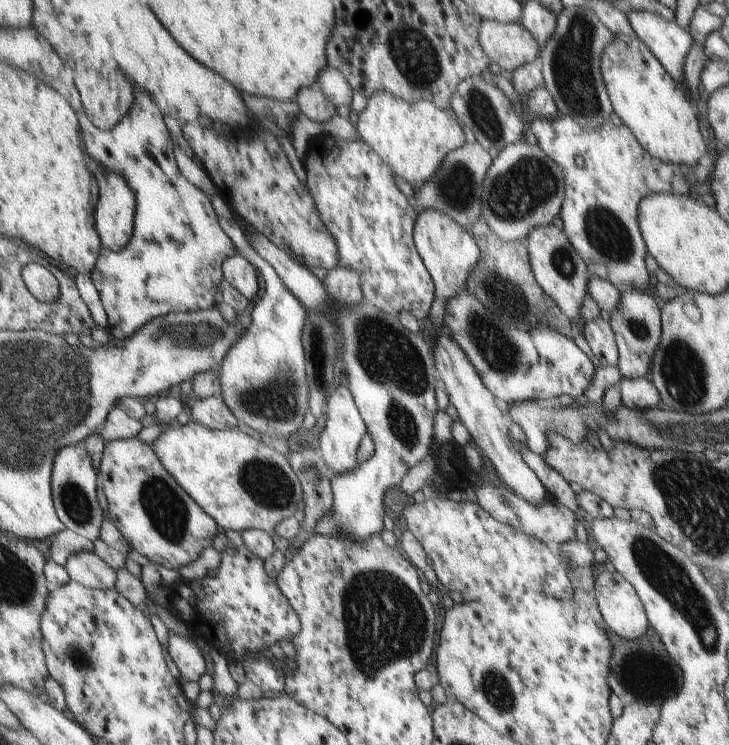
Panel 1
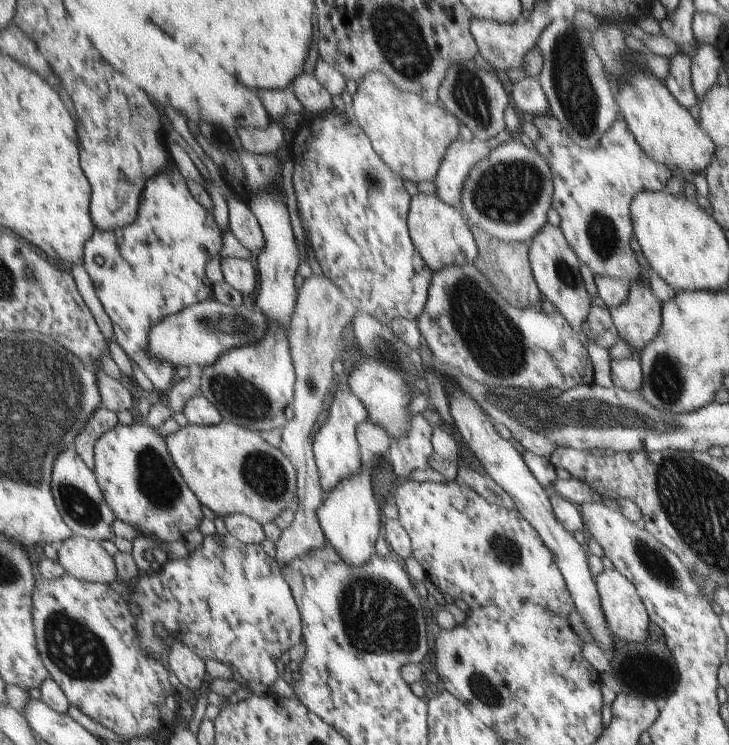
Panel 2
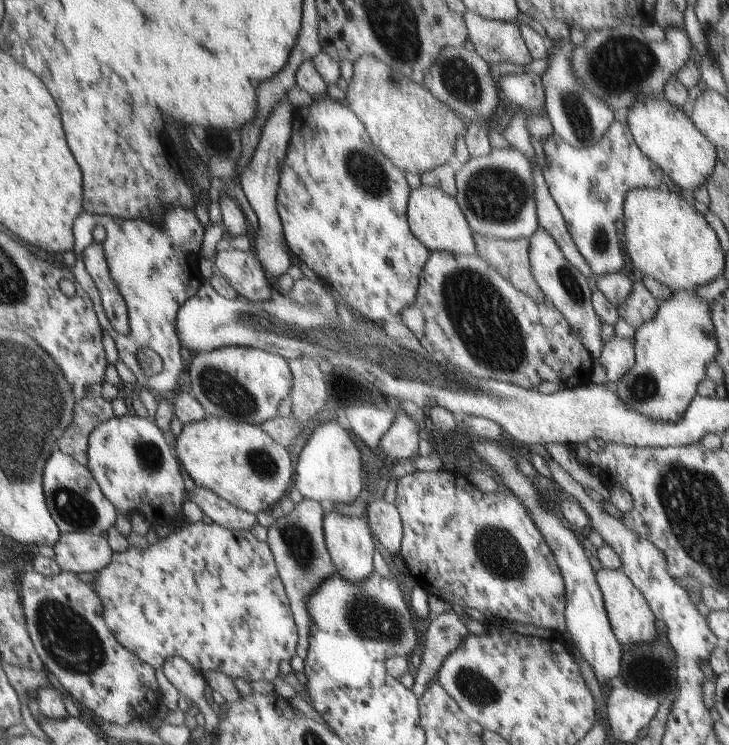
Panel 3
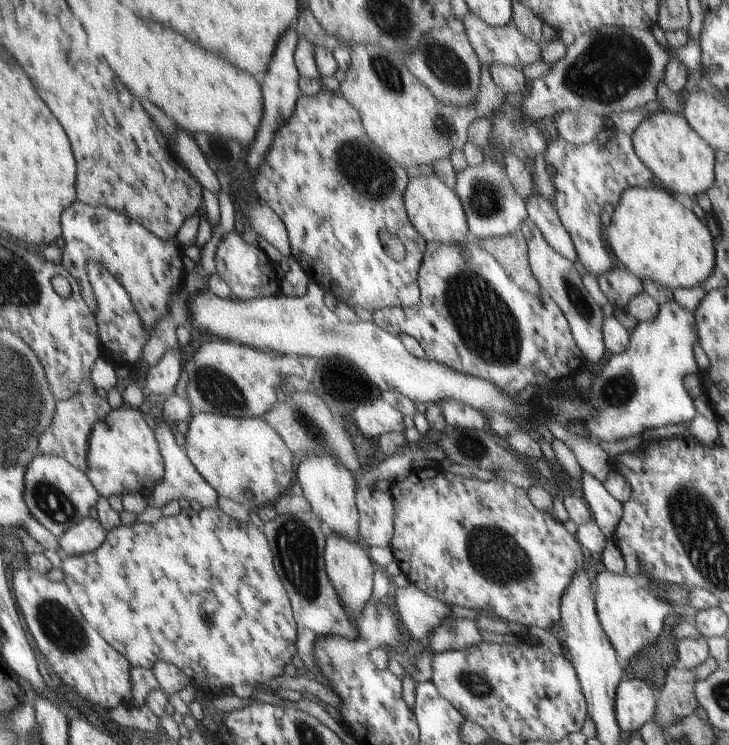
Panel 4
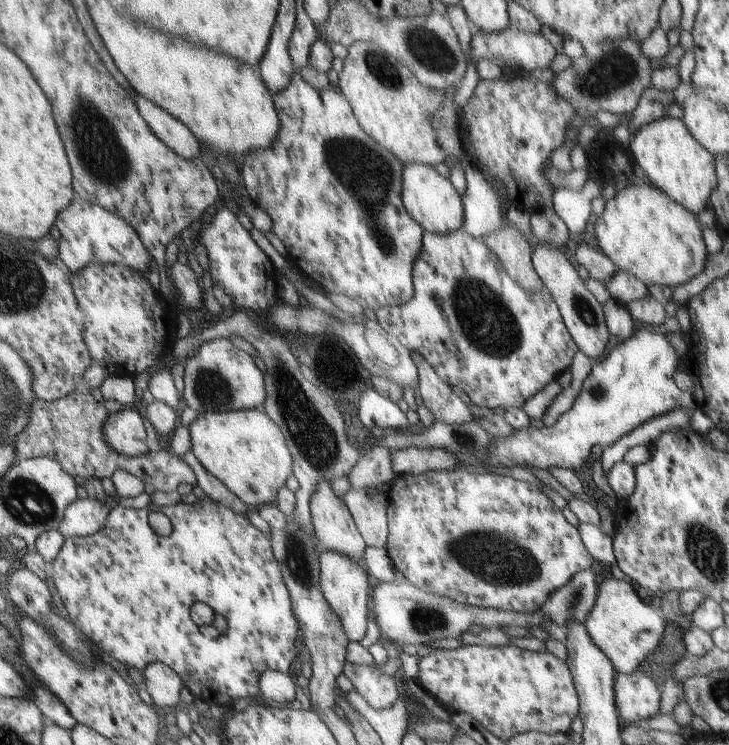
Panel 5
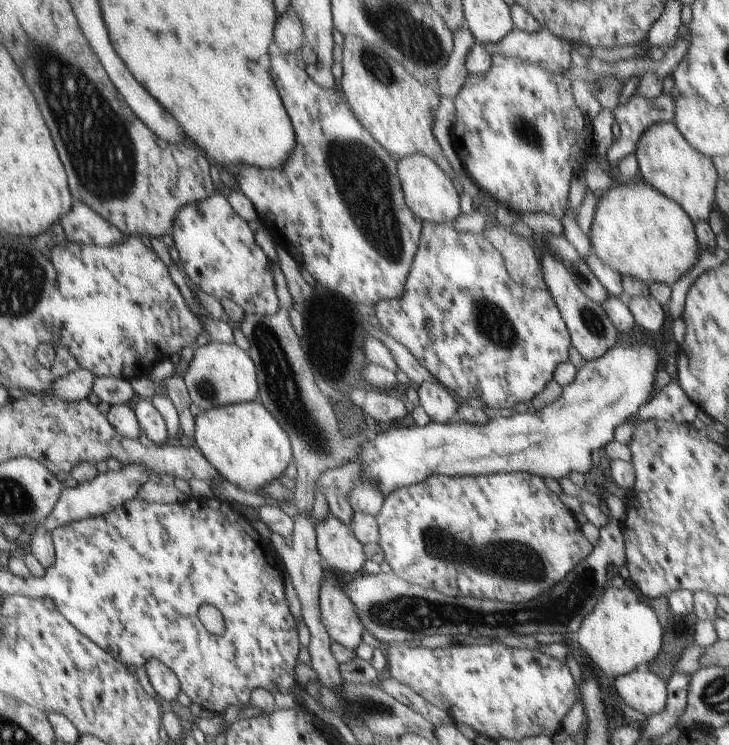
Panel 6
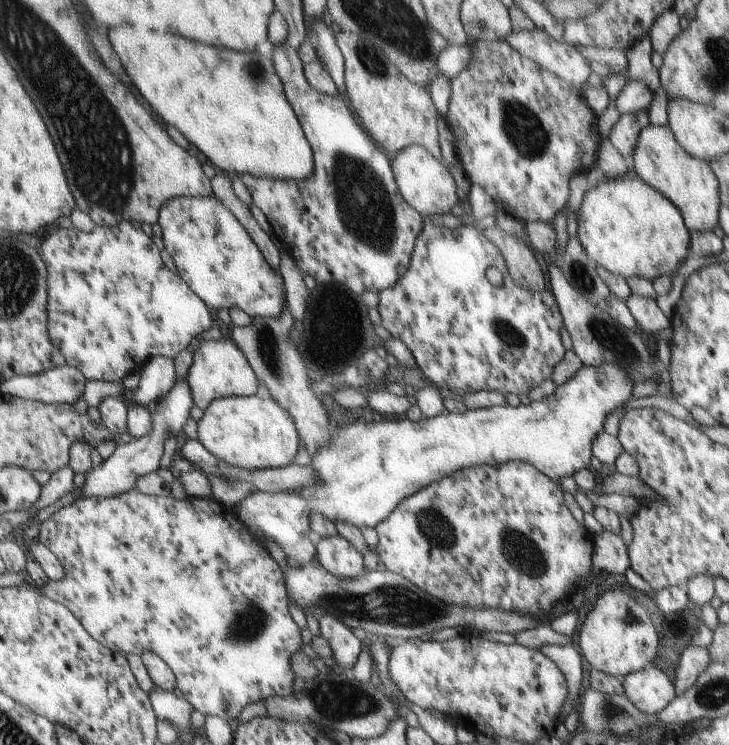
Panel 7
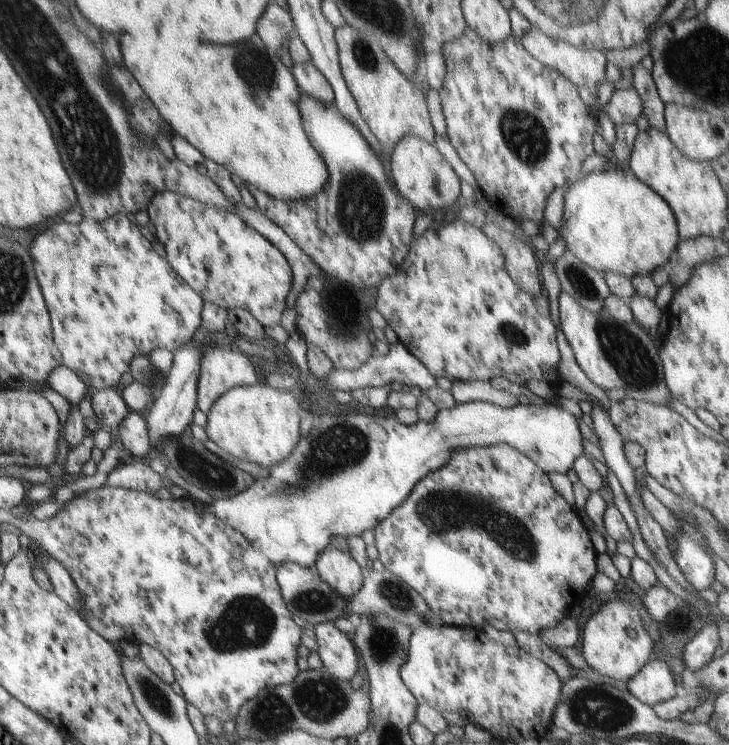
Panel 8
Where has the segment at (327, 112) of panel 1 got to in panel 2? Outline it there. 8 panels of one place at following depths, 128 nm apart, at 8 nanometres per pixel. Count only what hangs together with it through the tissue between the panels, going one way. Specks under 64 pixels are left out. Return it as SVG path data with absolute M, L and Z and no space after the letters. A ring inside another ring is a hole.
M313 73L303 74L293 84L294 94L306 111L320 116L332 108L332 97L320 86Z

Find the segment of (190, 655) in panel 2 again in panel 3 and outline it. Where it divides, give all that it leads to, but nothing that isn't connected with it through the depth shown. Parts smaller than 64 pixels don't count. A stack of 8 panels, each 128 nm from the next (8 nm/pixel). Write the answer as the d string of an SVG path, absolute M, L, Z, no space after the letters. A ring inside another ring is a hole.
M180 656L168 658L163 668L166 678L180 695L191 698L198 703L203 702L207 681L198 668L194 668L190 662L186 662Z

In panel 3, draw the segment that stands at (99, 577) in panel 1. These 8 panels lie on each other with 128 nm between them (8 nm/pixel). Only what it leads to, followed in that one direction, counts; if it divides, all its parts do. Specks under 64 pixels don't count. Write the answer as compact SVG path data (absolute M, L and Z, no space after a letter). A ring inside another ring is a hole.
M63 532L52 549L64 571L87 577L108 568L115 557L109 538L87 532Z

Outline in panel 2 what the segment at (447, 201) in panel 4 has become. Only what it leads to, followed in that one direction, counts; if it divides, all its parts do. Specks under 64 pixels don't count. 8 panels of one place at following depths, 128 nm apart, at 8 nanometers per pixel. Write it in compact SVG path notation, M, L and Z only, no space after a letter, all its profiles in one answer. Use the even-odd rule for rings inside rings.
M418 193L412 196L414 199L410 204L407 226L410 238L416 250L423 255L424 262L431 270L444 270L446 266L464 266L467 263L474 264L478 258L478 248L472 238L469 224L464 222L462 214L457 208L452 208L445 203L439 195Z

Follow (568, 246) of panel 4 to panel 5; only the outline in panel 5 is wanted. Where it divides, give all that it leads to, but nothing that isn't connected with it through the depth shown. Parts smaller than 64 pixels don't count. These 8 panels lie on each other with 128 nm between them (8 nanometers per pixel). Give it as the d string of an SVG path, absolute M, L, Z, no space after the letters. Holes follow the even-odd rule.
M535 210L530 217L534 236L542 243L562 248L569 237L569 230L564 221L554 210Z

